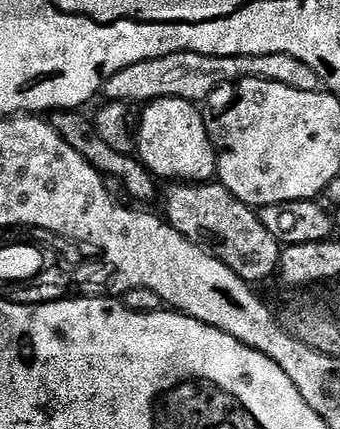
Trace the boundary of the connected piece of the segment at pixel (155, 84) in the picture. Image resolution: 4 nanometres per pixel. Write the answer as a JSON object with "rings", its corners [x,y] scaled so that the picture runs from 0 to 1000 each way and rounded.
{"rings":[[[532,121],[529,126],[512,126],[509,131],[474,131],[462,140],[426,140],[415,149],[391,149],[391,159],[356,159],[356,168],[335,172],[326,184],[303,193],[297,212],[306,231],[332,238],[382,238],[388,242],[429,242],[435,238],[453,238],[459,228],[529,228],[532,233],[556,233],[576,242],[594,240],[594,228],[609,228],[629,214],[641,200],[656,200],[665,191],[682,191],[682,196],[700,193],[718,182],[765,182],[768,186],[791,186],[803,196],[838,196],[838,205],[874,205],[874,214],[921,214],[941,207],[944,193],[932,168],[921,168],[921,159],[909,159],[909,149],[897,149],[897,140],[874,140],[874,131],[721,131],[718,135],[653,135],[650,131],[591,131],[588,126],[571,126],[568,121]]]}

